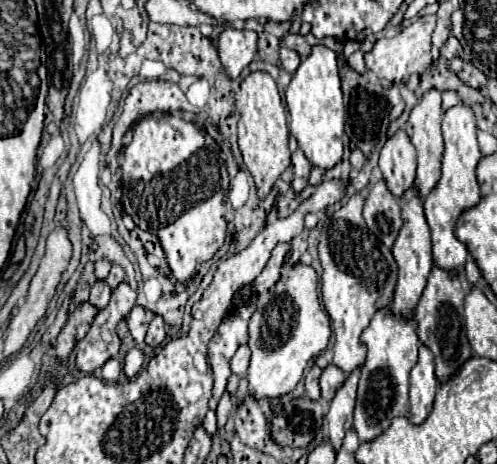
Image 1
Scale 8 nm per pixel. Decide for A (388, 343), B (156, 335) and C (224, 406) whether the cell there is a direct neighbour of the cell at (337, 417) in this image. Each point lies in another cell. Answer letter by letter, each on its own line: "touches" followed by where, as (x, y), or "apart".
A: touches (356, 398)
B: apart
C: apart

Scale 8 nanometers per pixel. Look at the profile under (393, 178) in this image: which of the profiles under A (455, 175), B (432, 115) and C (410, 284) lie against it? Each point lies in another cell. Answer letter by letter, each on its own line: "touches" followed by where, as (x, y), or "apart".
A: apart
B: touches (415, 154)
C: touches (405, 191)

